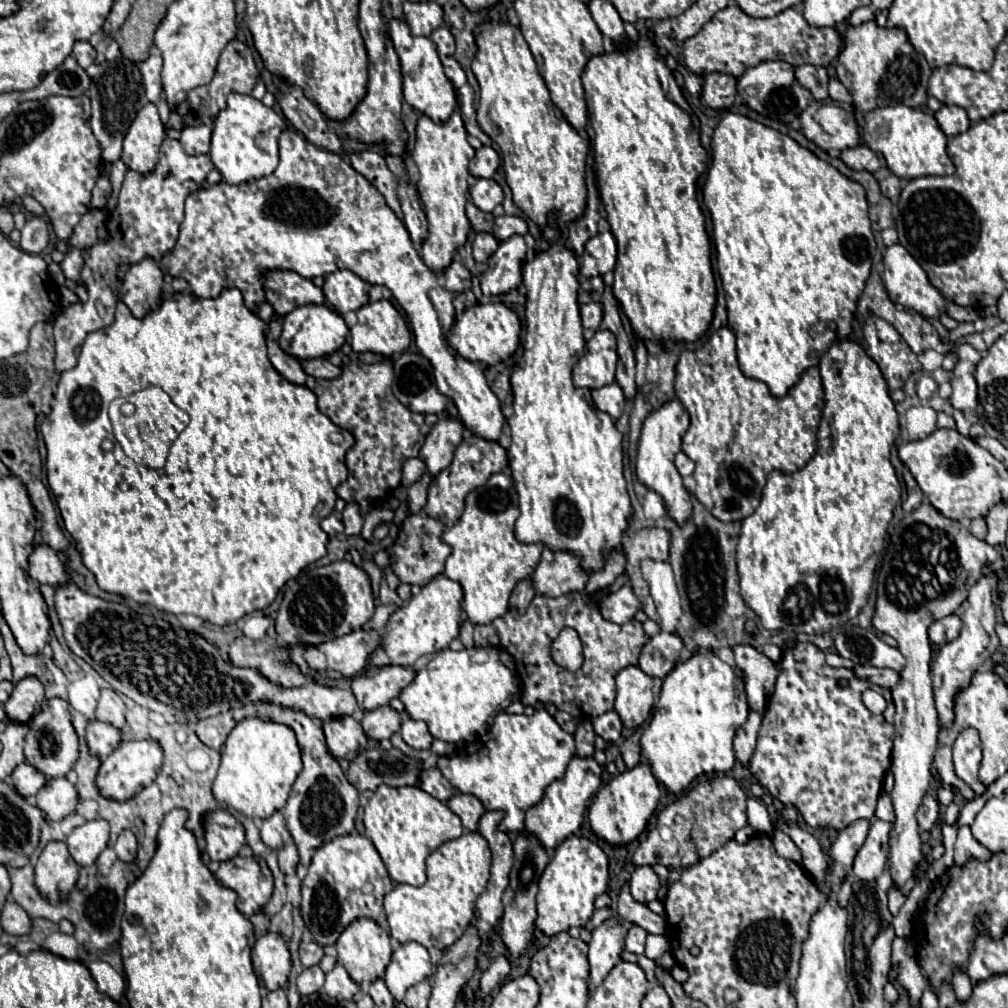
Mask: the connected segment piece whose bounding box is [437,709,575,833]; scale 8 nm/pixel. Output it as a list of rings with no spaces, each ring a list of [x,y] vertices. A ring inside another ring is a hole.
[[[535,709],[529,715],[511,715],[503,711],[495,717],[487,743],[465,747],[451,757],[439,757],[437,767],[459,793],[475,795],[487,811],[505,813],[499,831],[519,833],[523,831],[525,811],[541,801],[541,795],[551,781],[565,775],[573,755],[573,735],[565,733],[547,709]]]

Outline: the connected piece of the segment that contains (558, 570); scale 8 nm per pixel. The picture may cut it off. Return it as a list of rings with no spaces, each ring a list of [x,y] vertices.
[[[545,547],[531,579],[537,595],[557,597],[571,591],[583,591],[589,581],[589,571],[581,565],[577,555]]]

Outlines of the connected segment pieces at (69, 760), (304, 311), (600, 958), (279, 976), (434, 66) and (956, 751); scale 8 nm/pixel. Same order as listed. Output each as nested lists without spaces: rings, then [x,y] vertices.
[[[59,697],[47,699],[47,705],[43,707],[43,711],[29,721],[29,733],[25,737],[27,763],[37,767],[49,779],[51,777],[65,777],[77,763],[77,755],[79,755],[79,737],[73,729],[67,701],[59,699]]]
[[[307,303],[307,305],[295,307],[291,313],[287,313],[283,317],[283,329],[281,329],[279,345],[283,347],[283,351],[287,355],[293,355],[299,361],[313,359],[313,357],[327,357],[345,343],[347,331],[349,329],[347,329],[343,317],[335,309],[331,309],[325,303],[321,303],[321,305]]]
[[[607,919],[603,925],[593,929],[593,939],[589,943],[589,991],[607,977],[607,973],[621,961],[621,951],[625,949],[625,933],[619,919]]]
[[[267,933],[253,947],[253,969],[267,991],[285,987],[291,971],[291,955],[279,933]]]
[[[399,19],[389,21],[389,35],[395,45],[395,51],[401,61],[401,73],[403,73],[403,95],[405,101],[417,109],[419,113],[429,115],[435,123],[443,123],[451,117],[457,99],[451,81],[443,73],[443,65],[439,61],[437,45],[429,37],[415,37],[409,31],[409,25]]]
[[[973,728],[963,730],[953,747],[954,769],[956,775],[975,791],[975,795],[983,795],[987,791],[978,777],[981,760],[982,744],[978,731]]]

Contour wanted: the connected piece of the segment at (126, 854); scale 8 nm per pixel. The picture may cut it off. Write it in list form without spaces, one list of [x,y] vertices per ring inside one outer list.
[[[129,829],[121,831],[121,835],[115,841],[115,853],[125,863],[131,863],[135,859],[135,855],[137,855],[137,841],[135,841],[133,831],[129,831]]]

